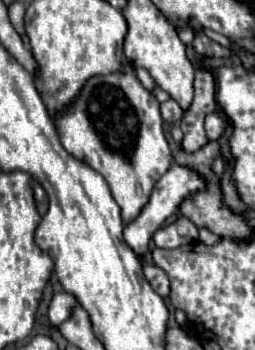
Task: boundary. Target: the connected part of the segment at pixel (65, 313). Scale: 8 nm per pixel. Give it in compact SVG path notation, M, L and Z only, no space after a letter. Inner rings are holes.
M57 292L51 300L49 306L49 320L53 326L61 326L65 320L71 318L71 312L75 308L75 298L71 298L71 294L67 292Z

